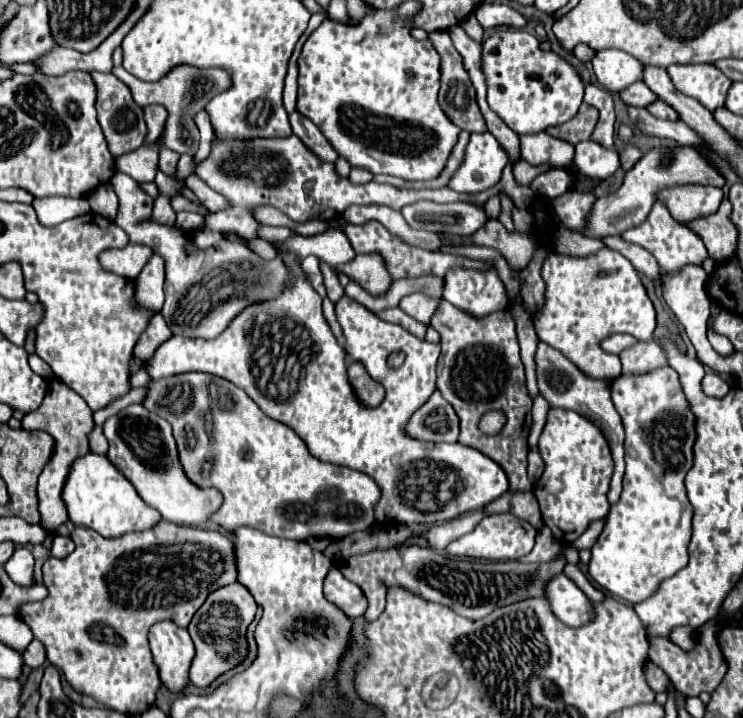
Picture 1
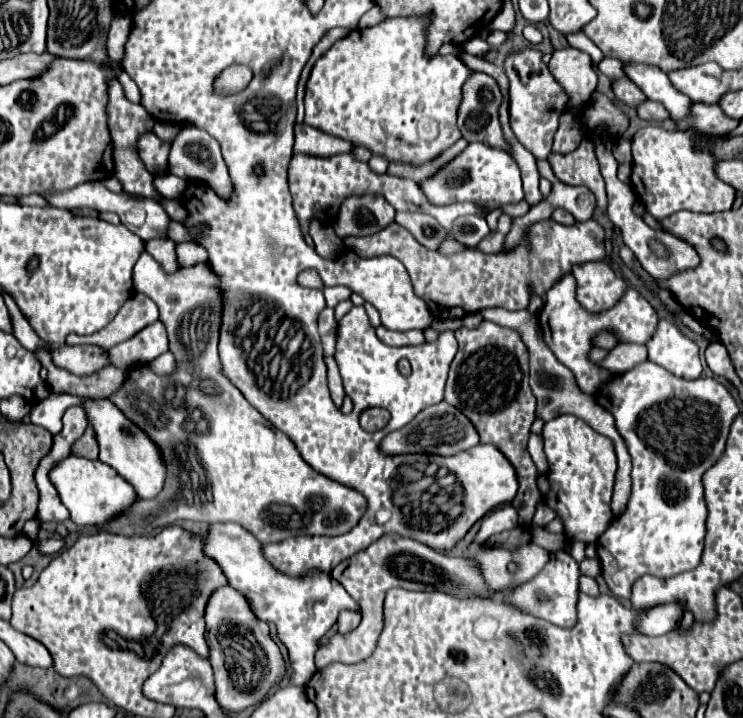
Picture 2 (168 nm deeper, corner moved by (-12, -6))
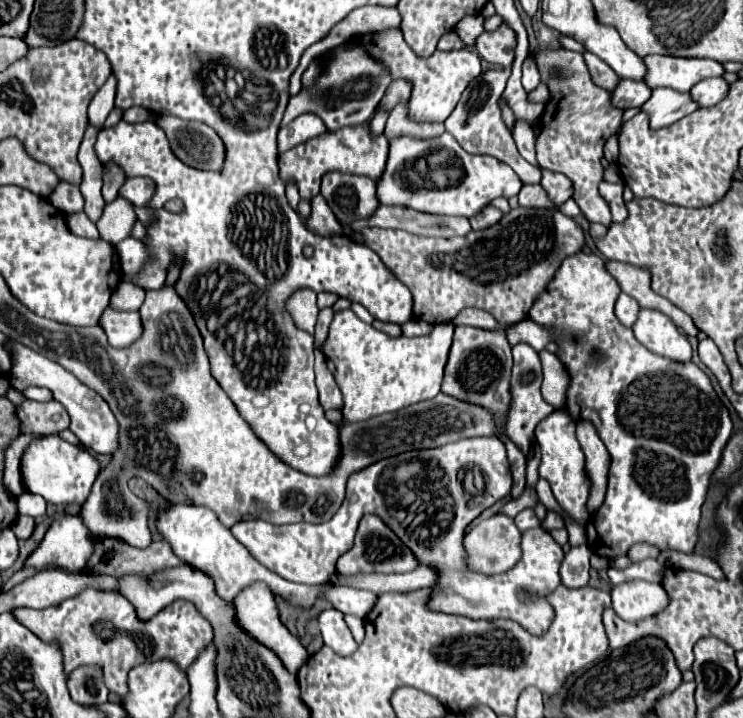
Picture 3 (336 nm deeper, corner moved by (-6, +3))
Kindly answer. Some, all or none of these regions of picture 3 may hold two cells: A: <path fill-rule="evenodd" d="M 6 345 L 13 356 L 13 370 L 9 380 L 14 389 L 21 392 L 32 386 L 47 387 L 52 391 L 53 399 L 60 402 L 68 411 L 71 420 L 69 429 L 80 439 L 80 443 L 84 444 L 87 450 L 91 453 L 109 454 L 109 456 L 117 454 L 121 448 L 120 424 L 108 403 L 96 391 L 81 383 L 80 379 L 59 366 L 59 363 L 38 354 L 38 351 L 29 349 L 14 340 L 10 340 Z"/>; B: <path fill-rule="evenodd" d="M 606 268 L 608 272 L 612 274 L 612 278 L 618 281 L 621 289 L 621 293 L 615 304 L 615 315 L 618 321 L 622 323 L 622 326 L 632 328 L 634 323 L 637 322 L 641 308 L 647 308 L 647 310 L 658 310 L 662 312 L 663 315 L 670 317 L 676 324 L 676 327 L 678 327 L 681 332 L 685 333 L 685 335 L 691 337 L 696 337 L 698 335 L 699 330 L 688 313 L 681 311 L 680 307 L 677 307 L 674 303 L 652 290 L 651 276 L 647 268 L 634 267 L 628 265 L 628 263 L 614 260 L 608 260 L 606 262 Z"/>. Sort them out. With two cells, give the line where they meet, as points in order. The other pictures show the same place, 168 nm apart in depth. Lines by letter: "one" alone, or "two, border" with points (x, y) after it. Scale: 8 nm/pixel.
A: one
B: two, border (621, 292), (629, 294), (641, 307)

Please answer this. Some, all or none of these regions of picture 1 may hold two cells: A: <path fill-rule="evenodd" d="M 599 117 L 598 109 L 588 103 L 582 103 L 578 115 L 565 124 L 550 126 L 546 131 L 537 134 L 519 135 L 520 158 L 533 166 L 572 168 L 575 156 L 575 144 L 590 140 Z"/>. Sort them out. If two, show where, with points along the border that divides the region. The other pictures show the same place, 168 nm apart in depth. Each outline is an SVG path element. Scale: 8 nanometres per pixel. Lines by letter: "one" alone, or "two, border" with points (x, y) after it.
A: two, border (545, 132), (570, 141), (574, 145)

